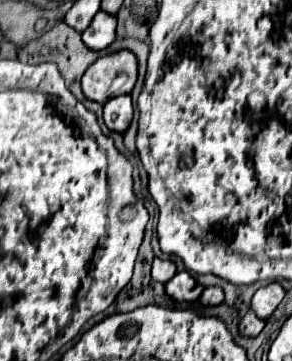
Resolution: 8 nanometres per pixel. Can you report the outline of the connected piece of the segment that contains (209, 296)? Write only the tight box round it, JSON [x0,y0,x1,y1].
[200,286,224,306]

